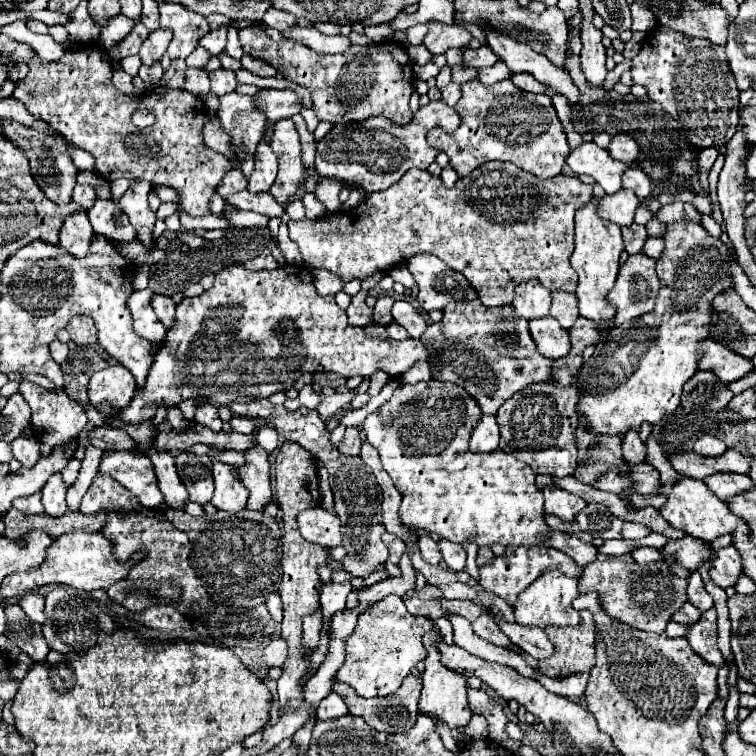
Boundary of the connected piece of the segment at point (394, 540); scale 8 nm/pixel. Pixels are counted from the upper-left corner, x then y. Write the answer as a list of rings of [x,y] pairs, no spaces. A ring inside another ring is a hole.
[[[384,533],[384,535],[382,535],[382,541],[386,543],[388,553],[390,553],[388,561],[394,563],[394,565],[398,565],[400,557],[402,557],[402,553],[404,553],[404,549],[406,549],[404,543],[402,543],[402,539],[398,539],[398,537],[392,535],[392,533]]]

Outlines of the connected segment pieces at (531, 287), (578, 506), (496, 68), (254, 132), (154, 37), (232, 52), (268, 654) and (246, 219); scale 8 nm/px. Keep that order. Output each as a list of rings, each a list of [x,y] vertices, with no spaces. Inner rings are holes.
[[[538,279],[524,281],[516,287],[516,297],[512,301],[514,313],[526,321],[550,315],[550,291],[544,289]]]
[[[548,485],[542,489],[546,503],[544,503],[544,511],[548,515],[556,515],[566,523],[574,523],[578,511],[582,511],[586,507],[582,497],[576,497],[556,485]]]
[[[498,59],[498,63],[490,65],[490,67],[482,67],[482,69],[476,69],[478,71],[478,81],[486,83],[486,85],[492,85],[492,83],[498,83],[498,81],[504,81],[504,79],[510,79],[510,71],[506,69],[506,63],[502,63],[502,59]]]
[[[228,93],[220,99],[218,107],[218,121],[232,137],[232,151],[236,159],[242,163],[250,155],[256,153],[258,143],[264,135],[266,115],[254,109],[254,101],[248,95]]]
[[[170,29],[152,31],[148,35],[148,39],[142,43],[140,53],[138,53],[140,59],[142,59],[142,65],[152,65],[152,63],[160,61],[160,57],[164,55],[170,39],[172,39],[172,31]]]
[[[230,29],[228,31],[228,45],[226,45],[226,53],[237,60],[240,60],[244,55],[244,51],[238,38],[238,31]]]
[[[281,637],[272,639],[270,645],[264,649],[264,663],[266,667],[282,667],[282,663],[286,661],[286,643]]]
[[[248,211],[228,213],[226,219],[230,221],[230,227],[266,227],[270,221],[270,217],[266,217],[266,215],[248,213]]]

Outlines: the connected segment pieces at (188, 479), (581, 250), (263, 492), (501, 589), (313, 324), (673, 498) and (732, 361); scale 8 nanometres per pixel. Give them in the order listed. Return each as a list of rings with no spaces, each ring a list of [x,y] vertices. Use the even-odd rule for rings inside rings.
[[[182,451],[180,455],[176,455],[176,467],[178,467],[178,475],[182,479],[182,483],[186,485],[188,493],[190,493],[190,501],[206,505],[212,499],[214,493],[214,481],[212,481],[212,461],[210,457],[198,457],[194,453]]]
[[[590,199],[576,211],[576,249],[570,257],[572,269],[580,275],[576,297],[578,297],[578,309],[580,315],[586,319],[592,319],[596,323],[608,321],[614,325],[614,309],[604,301],[604,295],[614,287],[616,275],[618,275],[618,259],[624,251],[620,227],[614,223],[608,223],[598,217],[596,213],[596,201]]]
[[[260,447],[246,451],[246,465],[238,469],[240,479],[250,491],[248,509],[262,511],[262,507],[272,501],[272,487],[270,487],[270,461],[268,453]]]
[[[534,545],[534,547],[506,547],[506,553],[502,557],[494,557],[492,563],[480,567],[480,585],[502,597],[508,605],[514,605],[520,591],[526,589],[530,583],[534,583],[534,579],[538,579],[538,575],[542,575],[544,571],[562,571],[564,575],[570,575],[574,579],[582,577],[582,567],[576,565],[566,553],[552,549],[552,547],[544,547],[544,545]]]
[[[232,265],[216,275],[214,287],[198,297],[184,297],[176,305],[174,325],[168,329],[166,341],[156,353],[154,367],[148,373],[146,385],[134,395],[130,407],[116,411],[104,421],[106,427],[124,427],[152,419],[160,405],[174,407],[184,399],[196,399],[202,403],[212,403],[216,407],[230,403],[250,403],[254,399],[270,397],[276,391],[286,391],[302,373],[332,371],[342,377],[370,377],[374,371],[382,369],[392,377],[406,373],[416,361],[426,361],[430,353],[420,339],[406,341],[378,341],[362,333],[362,327],[348,323],[346,311],[340,309],[334,297],[320,297],[314,289],[312,275],[302,265],[282,265],[274,271],[248,271],[242,265]]]
[[[684,477],[682,481],[676,481],[672,489],[658,489],[658,493],[664,493],[666,495],[666,503],[664,507],[660,509],[662,517],[676,529],[682,529],[684,533],[692,535],[692,537],[698,537],[698,539],[704,539],[706,543],[714,541],[716,537],[724,535],[724,533],[734,533],[734,531],[742,531],[742,533],[750,533],[748,527],[746,527],[746,521],[736,517],[724,501],[720,501],[708,487],[704,481],[698,481],[698,479],[690,479],[690,477]]]
[[[702,339],[702,343],[698,345],[698,351],[702,353],[698,361],[698,371],[712,371],[724,383],[732,383],[754,369],[750,359],[734,351],[728,351],[714,339]]]

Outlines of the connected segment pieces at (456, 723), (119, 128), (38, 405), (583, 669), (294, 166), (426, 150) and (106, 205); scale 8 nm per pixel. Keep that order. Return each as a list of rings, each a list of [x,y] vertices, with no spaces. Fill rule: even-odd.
[[[432,629],[428,631],[424,637],[422,637],[422,643],[428,651],[424,663],[426,663],[426,669],[422,673],[422,695],[420,695],[420,711],[422,713],[432,713],[436,717],[440,717],[444,723],[448,723],[450,727],[456,727],[456,729],[462,729],[468,725],[472,713],[470,713],[470,707],[468,707],[468,681],[458,675],[456,671],[450,671],[448,667],[442,667],[442,661],[440,661],[440,655],[438,655],[438,643],[442,641],[442,633],[438,629]]]
[[[86,45],[86,47],[70,47],[64,51],[60,61],[42,61],[38,55],[32,59],[26,59],[28,65],[28,75],[26,81],[20,81],[20,85],[14,89],[12,97],[18,99],[20,103],[26,105],[26,109],[44,121],[48,121],[58,133],[64,135],[66,141],[74,143],[76,147],[88,151],[94,155],[94,169],[106,179],[144,179],[152,185],[166,185],[172,187],[180,201],[180,209],[190,215],[190,217],[204,217],[210,215],[210,199],[216,195],[216,187],[220,185],[222,177],[234,169],[232,161],[212,149],[208,149],[202,143],[200,131],[202,123],[206,119],[206,109],[200,99],[196,99],[192,93],[184,89],[166,89],[166,87],[156,87],[150,93],[144,95],[126,95],[120,93],[112,81],[110,81],[110,59],[108,53],[98,47],[98,45]],[[134,107],[144,107],[150,109],[156,115],[156,123],[146,129],[138,129],[132,123]]]
[[[22,381],[18,391],[32,409],[32,429],[34,429],[36,439],[42,439],[40,443],[56,447],[56,445],[68,441],[72,437],[78,437],[80,431],[84,429],[84,425],[88,421],[86,411],[78,403],[74,403],[62,389],[48,391],[48,389],[42,389],[42,387],[38,387],[38,385],[30,383],[30,381]]]
[[[580,611],[582,627],[546,627],[550,643],[554,645],[554,655],[536,663],[536,671],[548,677],[568,677],[576,673],[588,673],[594,663],[594,637],[596,623],[590,611]]]
[[[282,119],[274,123],[274,135],[270,145],[280,165],[278,177],[274,181],[274,187],[270,187],[270,193],[280,205],[286,205],[296,195],[296,191],[300,189],[306,177],[306,169],[300,161],[298,133],[294,129],[294,123],[290,123],[290,119]]]
[[[434,101],[426,107],[420,107],[406,127],[396,127],[382,117],[370,117],[360,123],[336,125],[322,141],[318,141],[316,171],[318,175],[326,175],[328,179],[342,179],[344,183],[360,187],[362,191],[374,193],[386,189],[398,183],[408,169],[412,167],[428,169],[428,165],[434,163],[438,151],[426,143],[426,133],[430,129],[434,127],[456,129],[458,123],[460,115],[454,111],[454,107],[448,107],[442,101]]]
[[[96,199],[94,207],[88,209],[88,219],[96,233],[106,235],[112,241],[132,241],[136,239],[134,227],[130,225],[128,217],[122,213],[116,201]]]

